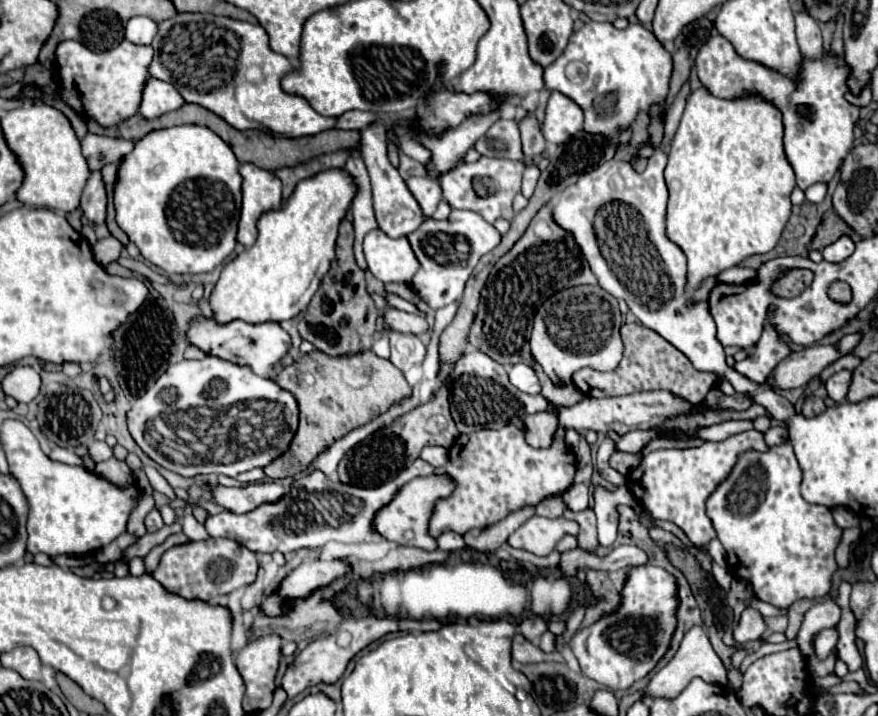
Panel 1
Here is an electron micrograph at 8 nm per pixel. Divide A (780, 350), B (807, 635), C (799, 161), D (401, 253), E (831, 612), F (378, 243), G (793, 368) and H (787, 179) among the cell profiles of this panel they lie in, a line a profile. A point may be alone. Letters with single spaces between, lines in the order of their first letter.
A
B E
C
D F
G
H

